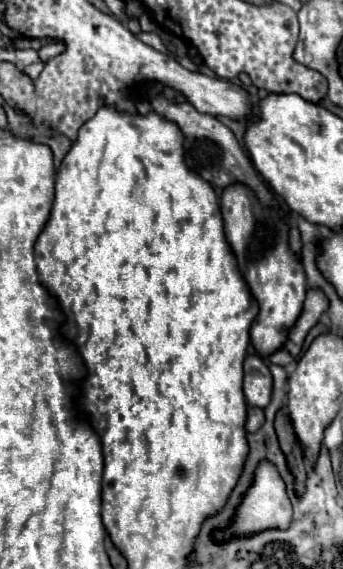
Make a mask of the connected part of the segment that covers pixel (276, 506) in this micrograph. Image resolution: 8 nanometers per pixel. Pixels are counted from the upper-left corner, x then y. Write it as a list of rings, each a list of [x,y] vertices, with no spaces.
[[[260,464],[260,468],[254,472],[254,484],[246,492],[232,528],[228,528],[224,536],[216,536],[216,540],[226,540],[232,536],[250,536],[252,532],[260,532],[264,528],[286,528],[290,518],[292,518],[292,506],[286,496],[282,478],[278,476],[276,468],[272,468],[272,464]]]

